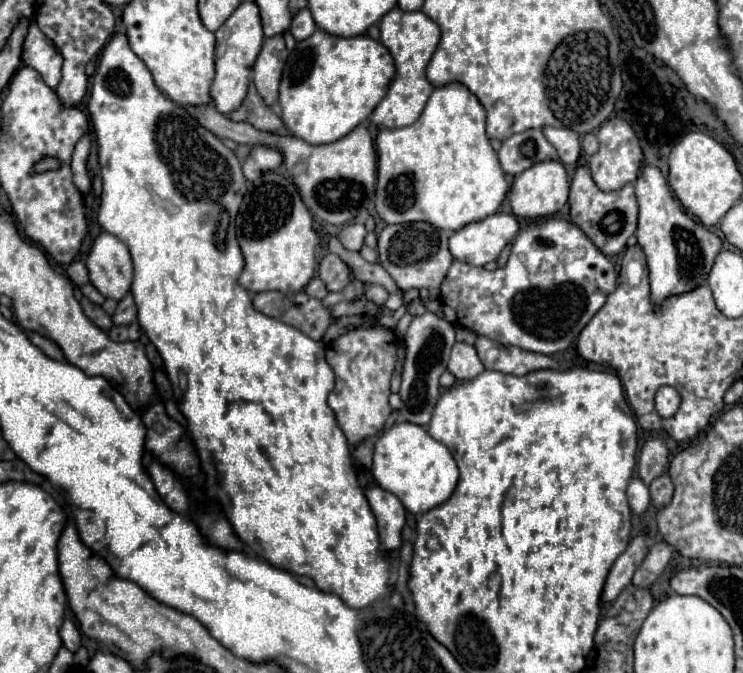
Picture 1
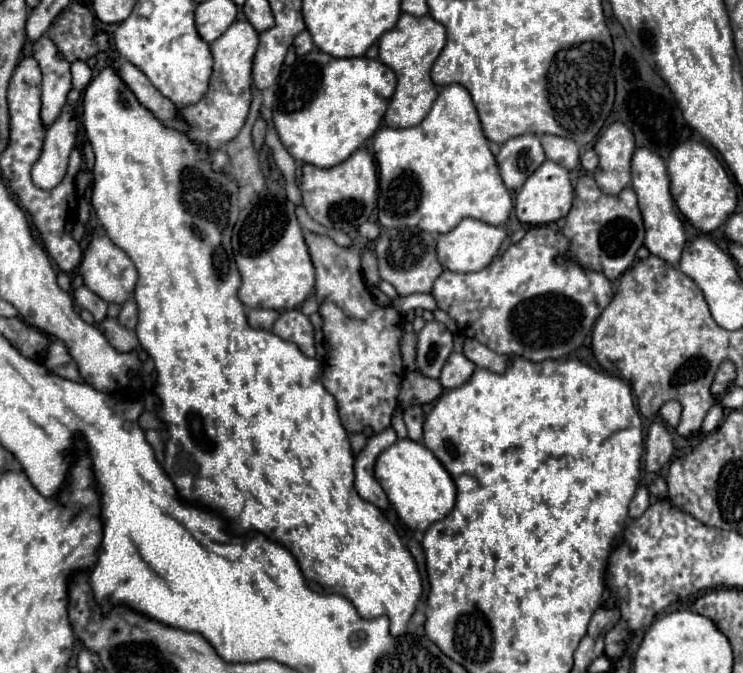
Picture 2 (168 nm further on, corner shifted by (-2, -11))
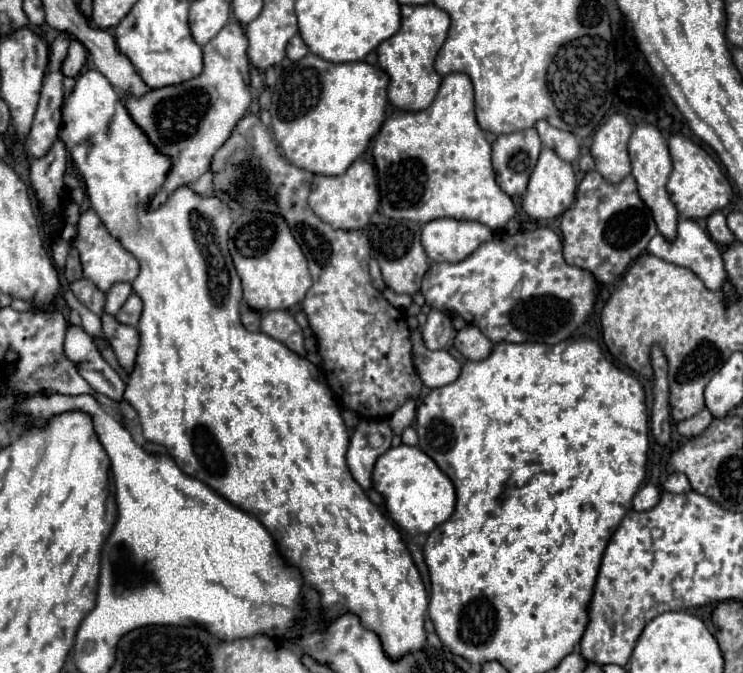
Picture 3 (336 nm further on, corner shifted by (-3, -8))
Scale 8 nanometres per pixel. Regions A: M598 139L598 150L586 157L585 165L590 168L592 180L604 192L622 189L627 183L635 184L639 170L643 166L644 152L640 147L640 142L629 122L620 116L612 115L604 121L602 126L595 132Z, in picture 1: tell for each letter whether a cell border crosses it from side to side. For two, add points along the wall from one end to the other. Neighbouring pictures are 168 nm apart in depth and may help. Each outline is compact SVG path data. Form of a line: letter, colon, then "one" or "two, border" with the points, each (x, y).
A: one

